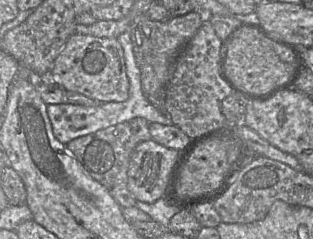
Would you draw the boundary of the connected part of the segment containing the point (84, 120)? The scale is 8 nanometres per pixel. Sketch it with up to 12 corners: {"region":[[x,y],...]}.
{"region":[[130,30],[123,49],[129,97],[94,107],[47,105],[64,145],[99,130],[144,118],[173,125],[145,97]]}

